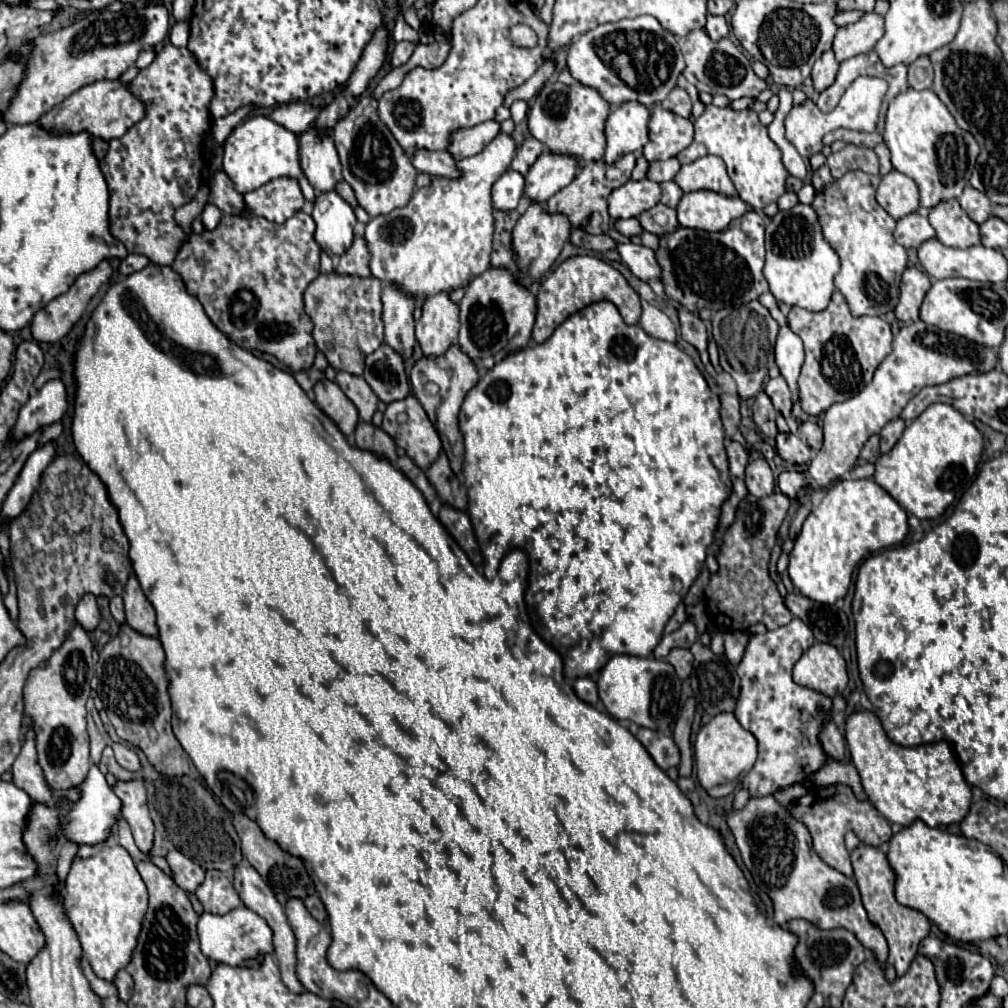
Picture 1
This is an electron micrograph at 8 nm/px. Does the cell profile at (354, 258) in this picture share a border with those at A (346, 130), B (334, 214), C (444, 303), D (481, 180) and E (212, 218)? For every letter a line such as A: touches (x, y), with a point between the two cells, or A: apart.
A: apart
B: touches (348, 248)
C: apart
D: touches (369, 255)
E: apart

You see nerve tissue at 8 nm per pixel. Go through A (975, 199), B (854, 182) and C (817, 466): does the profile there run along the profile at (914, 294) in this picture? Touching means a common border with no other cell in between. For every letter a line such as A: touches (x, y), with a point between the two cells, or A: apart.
A: apart
B: touches (899, 294)
C: touches (910, 323)

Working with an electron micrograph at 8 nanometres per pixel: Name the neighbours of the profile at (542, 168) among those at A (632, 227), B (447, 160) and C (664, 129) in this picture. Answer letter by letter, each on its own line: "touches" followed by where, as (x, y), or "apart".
A: apart
B: apart
C: apart

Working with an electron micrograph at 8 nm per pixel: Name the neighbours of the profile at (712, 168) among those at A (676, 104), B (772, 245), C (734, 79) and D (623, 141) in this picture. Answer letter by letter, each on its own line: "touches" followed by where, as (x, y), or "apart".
A: apart
B: apart
C: apart
D: apart

